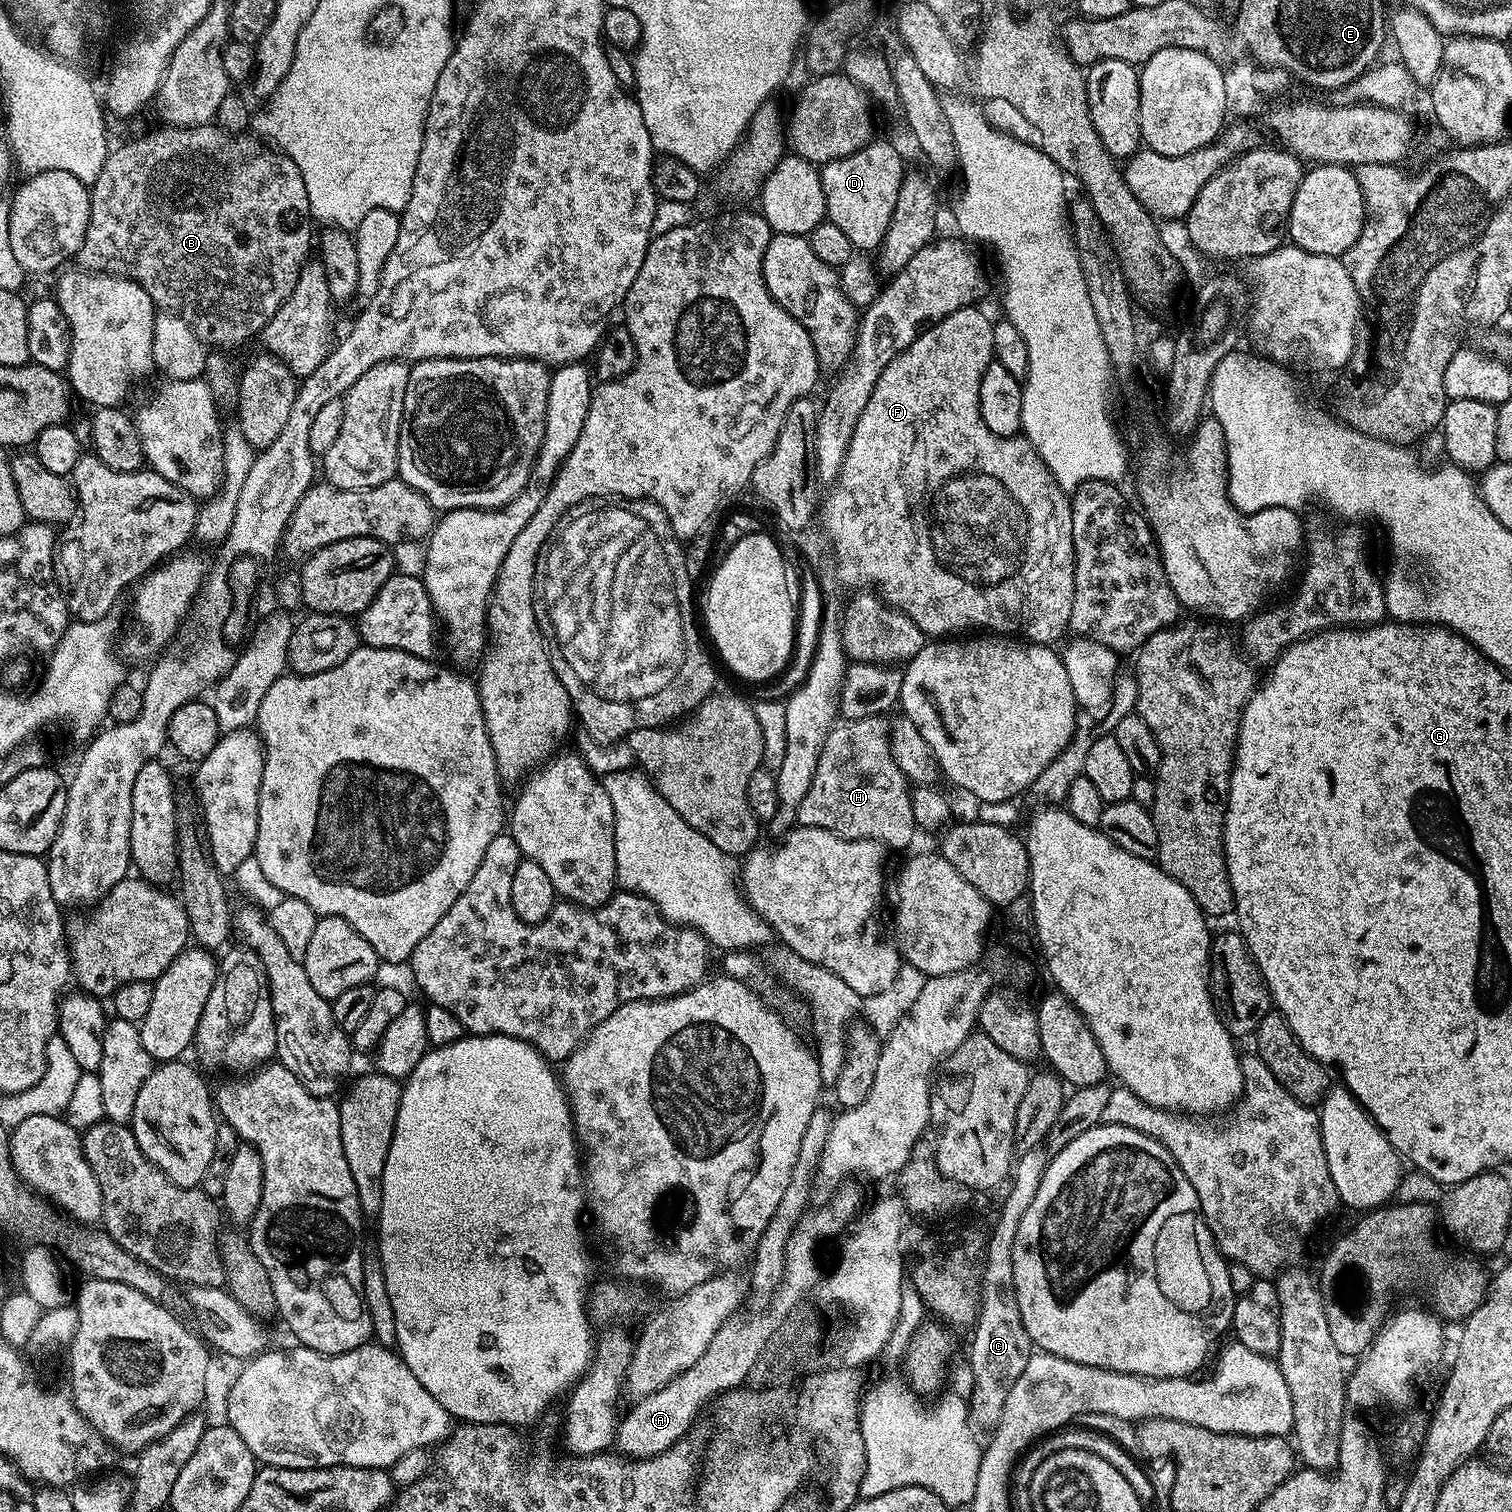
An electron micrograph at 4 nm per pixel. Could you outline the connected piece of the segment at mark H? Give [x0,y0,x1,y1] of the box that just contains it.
[796,716,917,849]

